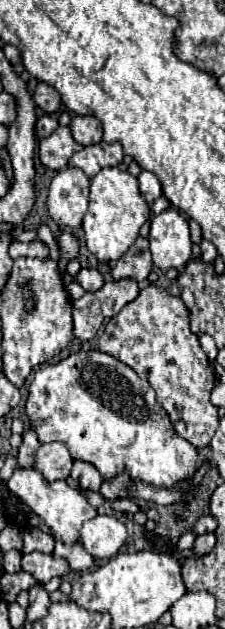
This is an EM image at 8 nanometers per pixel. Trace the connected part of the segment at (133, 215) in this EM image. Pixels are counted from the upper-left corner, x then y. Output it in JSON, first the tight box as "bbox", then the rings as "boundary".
{"bbox":[83,167,151,261],"boundary":[[[105,167],[91,179],[89,209],[83,217],[83,231],[87,249],[99,261],[119,259],[139,237],[141,225],[151,217],[147,201],[139,193],[139,181],[129,171]]]}

